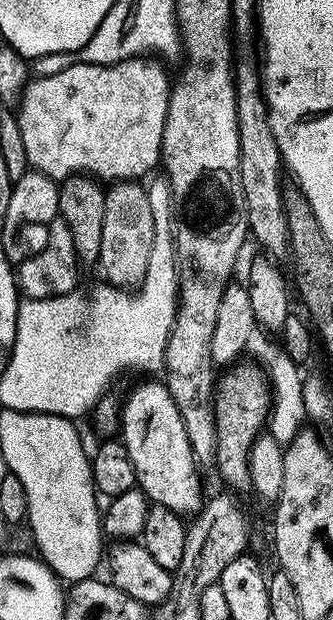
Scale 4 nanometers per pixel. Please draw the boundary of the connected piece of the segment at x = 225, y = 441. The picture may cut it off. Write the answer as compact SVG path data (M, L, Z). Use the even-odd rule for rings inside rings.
M251 363L251 366L241 366L242 364L235 364L231 367L228 367L224 372L226 372L224 375L223 373L220 375L220 378L218 379L218 382L216 383L216 393L213 397L213 403L215 406L215 425L217 426L217 446L219 447L217 451L215 451L215 463L214 467L216 469L219 468L219 476L221 479L224 480L226 487L231 490L239 490L235 488L247 488L248 485L251 483L250 478L250 448L251 444L254 443L257 436L260 435L264 431L264 428L266 427L266 424L268 423L268 419L270 417L271 411L272 411L272 403L273 403L273 393L272 393L272 387L269 383L268 375L266 374L266 371L258 364L258 363Z

